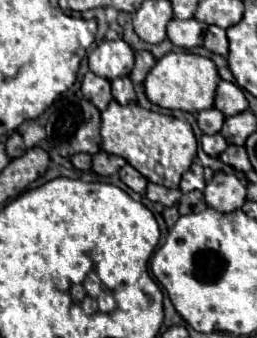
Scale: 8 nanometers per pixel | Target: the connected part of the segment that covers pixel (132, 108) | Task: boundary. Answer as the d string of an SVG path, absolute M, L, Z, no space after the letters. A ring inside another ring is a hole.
M109 103L109 107L101 113L101 141L103 151L123 157L147 181L163 187L177 187L181 175L191 167L193 157L197 155L197 139L187 121L181 121L173 115L147 111L137 103Z

